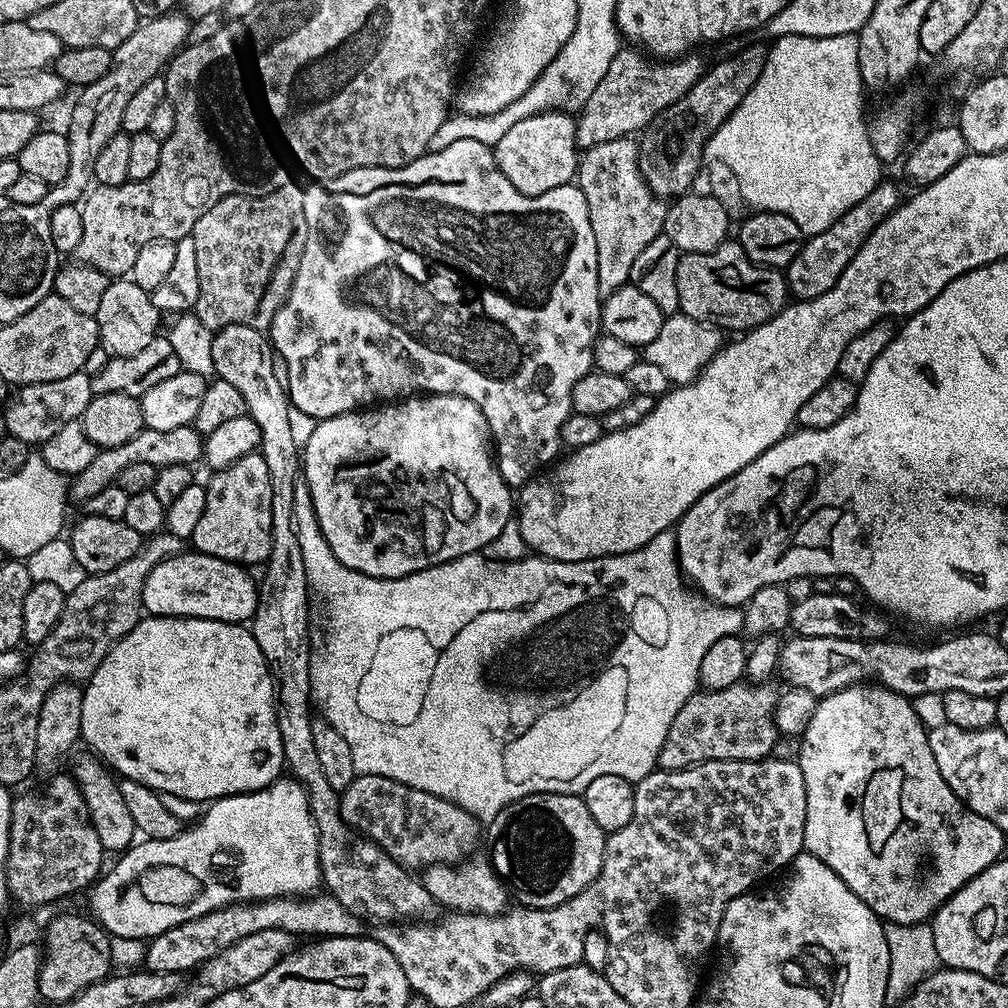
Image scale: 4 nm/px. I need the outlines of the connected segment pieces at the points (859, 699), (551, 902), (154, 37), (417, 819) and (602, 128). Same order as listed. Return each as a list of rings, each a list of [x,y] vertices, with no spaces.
[[[865,682],[851,684],[848,688],[823,697],[817,703],[806,730],[798,740],[800,743],[798,763],[802,770],[802,782],[806,782],[805,849],[810,854],[814,854],[814,858],[826,862],[826,866],[830,866],[830,870],[834,870],[834,874],[838,874],[838,878],[842,878],[842,882],[846,882],[846,886],[850,886],[850,890],[854,890],[854,894],[858,894],[858,898],[862,898],[862,902],[866,902],[866,906],[870,906],[870,910],[874,910],[877,918],[888,924],[922,924],[931,921],[933,919],[931,916],[935,912],[937,915],[943,909],[944,903],[955,892],[962,890],[962,886],[966,886],[966,882],[970,882],[970,878],[982,874],[982,870],[986,870],[986,866],[995,864],[1005,855],[1005,832],[998,826],[994,826],[994,822],[990,822],[990,818],[982,818],[982,814],[974,814],[974,810],[966,807],[956,797],[954,790],[950,790],[950,786],[946,786],[946,778],[942,778],[942,770],[938,770],[938,762],[934,762],[928,734],[929,729],[914,712],[914,706],[909,697],[900,696],[879,682]]]
[[[539,792],[504,809],[490,821],[490,828],[496,837],[492,840],[492,856],[490,863],[497,876],[514,893],[521,905],[526,908],[553,908],[570,898],[574,898],[582,890],[595,884],[602,870],[604,861],[604,842],[606,834],[594,822],[590,810],[586,810],[586,802],[580,794],[562,794],[561,792]]]
[[[169,14],[143,21],[136,27],[134,34],[126,38],[126,42],[111,49],[112,59],[115,61],[111,70],[102,74],[98,82],[79,89],[77,96],[80,97],[68,116],[68,128],[66,127],[70,150],[68,176],[61,184],[49,187],[46,198],[50,202],[50,211],[63,204],[76,204],[85,191],[84,184],[93,183],[94,162],[98,162],[98,154],[102,154],[106,142],[121,131],[126,102],[130,102],[130,98],[138,94],[138,90],[146,82],[157,79],[165,71],[168,61],[185,45],[189,23],[189,17],[184,14]]]
[[[357,775],[339,797],[340,816],[349,828],[374,841],[403,868],[423,870],[432,864],[455,866],[477,851],[476,839],[480,836],[481,821],[462,810],[462,806],[426,794],[426,790],[414,790],[414,786],[381,776]]]
[[[621,47],[620,53],[610,62],[610,70],[606,70],[602,82],[594,86],[594,94],[590,94],[575,117],[577,149],[587,150],[614,138],[643,133],[654,117],[662,115],[670,105],[686,96],[704,75],[706,63],[696,55],[700,54],[659,60],[649,58],[635,47]]]

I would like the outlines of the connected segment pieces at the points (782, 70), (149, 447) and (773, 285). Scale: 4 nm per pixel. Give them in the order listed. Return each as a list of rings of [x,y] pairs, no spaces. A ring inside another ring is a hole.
[[[855,35],[782,37],[769,47],[766,66],[762,70],[758,82],[754,82],[750,94],[746,94],[746,98],[742,98],[742,102],[732,111],[730,118],[726,118],[723,126],[708,140],[706,145],[707,155],[720,160],[716,162],[730,169],[737,176],[738,186],[741,187],[741,196],[749,209],[786,214],[790,218],[794,218],[794,222],[798,222],[798,226],[804,231],[805,237],[813,236],[830,227],[839,216],[849,212],[855,204],[862,202],[862,198],[866,198],[866,194],[870,194],[870,190],[874,190],[880,185],[882,162],[876,156],[876,151],[872,149],[872,137],[869,125],[866,123],[866,116],[864,120],[864,95],[866,95],[866,89],[858,70],[858,42]]]
[[[178,426],[178,430],[150,430],[144,427],[141,432],[134,434],[130,442],[122,442],[122,446],[113,448],[101,448],[96,453],[94,462],[86,466],[71,481],[70,496],[73,501],[80,500],[86,502],[90,498],[97,496],[103,488],[109,487],[126,470],[126,466],[135,464],[145,464],[154,466],[157,470],[172,466],[174,464],[195,465],[195,460],[199,461],[204,454],[204,437],[194,426]]]
[[[725,242],[713,252],[685,252],[678,262],[678,302],[683,315],[732,334],[743,334],[780,313],[789,303],[785,273],[764,268],[747,256],[738,242]]]

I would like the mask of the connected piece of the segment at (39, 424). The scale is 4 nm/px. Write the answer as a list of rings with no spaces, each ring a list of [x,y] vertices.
[[[81,370],[70,374],[70,378],[58,378],[54,382],[25,384],[20,392],[2,412],[2,418],[8,427],[7,435],[26,442],[29,446],[42,446],[62,426],[79,421],[84,415],[86,406],[92,401],[92,378],[87,371]]]

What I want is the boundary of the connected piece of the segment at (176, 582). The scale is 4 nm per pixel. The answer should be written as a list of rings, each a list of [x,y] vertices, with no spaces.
[[[185,550],[158,562],[158,566],[150,570],[140,591],[140,606],[150,616],[185,616],[186,618],[217,620],[227,624],[244,624],[256,615],[256,605],[260,602],[257,581],[255,584],[248,572],[251,571],[245,565],[214,558],[210,554],[202,554],[195,550]]]

